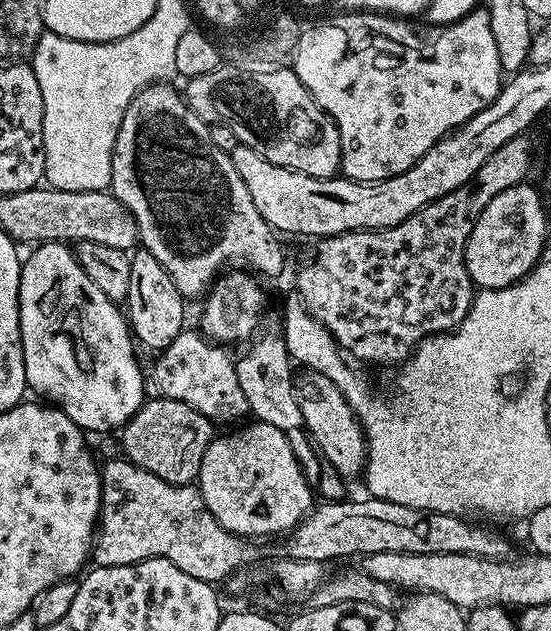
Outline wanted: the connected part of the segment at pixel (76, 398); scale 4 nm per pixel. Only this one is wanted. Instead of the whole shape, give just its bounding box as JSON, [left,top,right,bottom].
[20,241,146,434]

